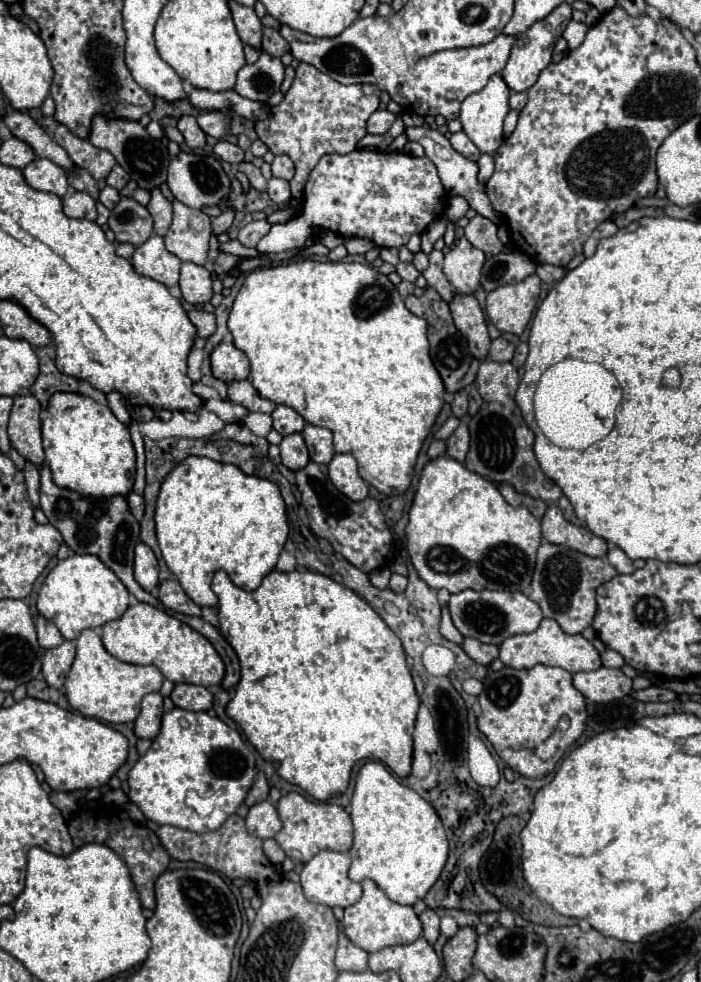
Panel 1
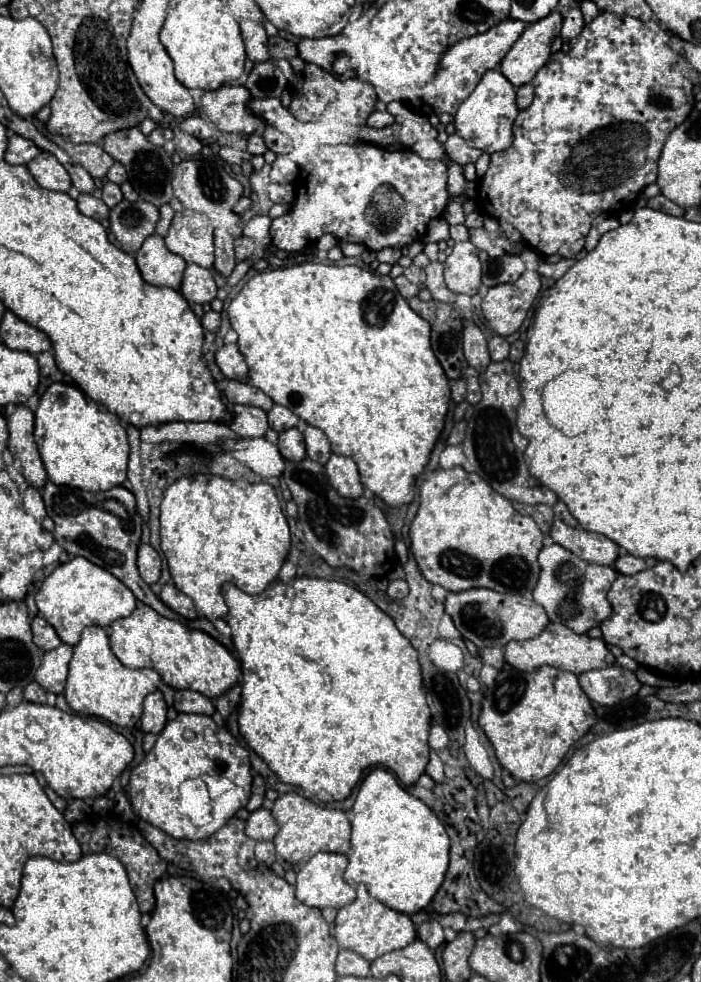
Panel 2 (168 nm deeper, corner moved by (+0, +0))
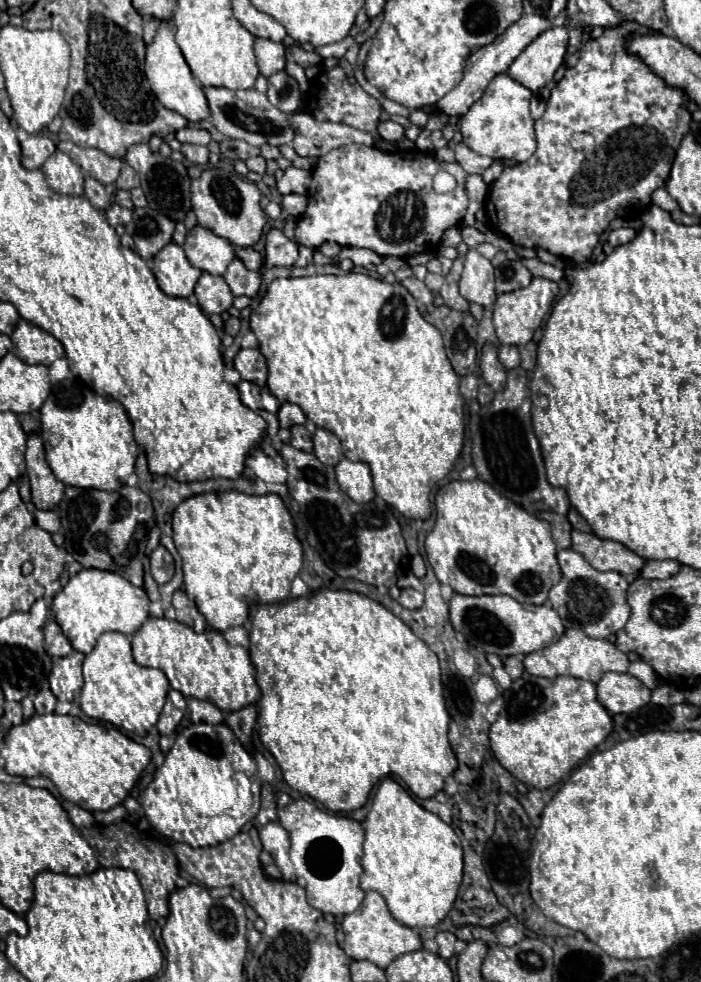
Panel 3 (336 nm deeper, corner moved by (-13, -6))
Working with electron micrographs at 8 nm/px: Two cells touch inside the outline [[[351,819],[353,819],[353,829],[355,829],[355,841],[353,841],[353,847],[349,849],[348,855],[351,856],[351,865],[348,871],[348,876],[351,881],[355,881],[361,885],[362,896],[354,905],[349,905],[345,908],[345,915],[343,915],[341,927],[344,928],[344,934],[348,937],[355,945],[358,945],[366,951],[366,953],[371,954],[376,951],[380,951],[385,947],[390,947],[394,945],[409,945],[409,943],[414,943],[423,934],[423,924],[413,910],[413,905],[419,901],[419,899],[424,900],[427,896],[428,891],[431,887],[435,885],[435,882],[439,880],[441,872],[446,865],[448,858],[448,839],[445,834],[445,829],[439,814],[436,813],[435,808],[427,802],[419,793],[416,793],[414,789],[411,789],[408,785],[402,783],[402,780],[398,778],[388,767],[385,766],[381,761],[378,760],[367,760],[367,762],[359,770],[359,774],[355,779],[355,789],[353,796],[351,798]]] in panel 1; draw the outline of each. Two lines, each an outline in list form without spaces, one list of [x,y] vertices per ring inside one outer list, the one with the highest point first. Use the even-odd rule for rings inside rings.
[[[367,760],[355,779],[355,789],[351,798],[351,819],[355,829],[355,841],[349,849],[351,865],[348,876],[359,884],[371,879],[377,887],[395,903],[413,906],[419,899],[424,900],[428,891],[439,880],[448,858],[448,839],[439,814],[419,793],[402,783],[388,767],[378,760]]]
[[[364,879],[360,885],[362,888],[361,898],[354,905],[349,905],[344,909],[345,915],[341,922],[345,936],[355,945],[371,954],[385,947],[409,945],[422,936],[423,924],[412,906],[399,905],[399,903],[391,901],[371,879]]]

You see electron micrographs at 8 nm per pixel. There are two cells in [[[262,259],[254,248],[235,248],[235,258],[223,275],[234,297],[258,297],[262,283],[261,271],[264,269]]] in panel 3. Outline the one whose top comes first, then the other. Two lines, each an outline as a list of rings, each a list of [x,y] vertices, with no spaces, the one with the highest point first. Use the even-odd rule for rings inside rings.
[[[235,248],[235,258],[240,259],[249,271],[261,272],[264,269],[263,258],[254,248]]]
[[[234,258],[223,275],[234,297],[245,295],[251,299],[258,297],[260,283],[262,283],[261,272],[249,271],[240,259]]]

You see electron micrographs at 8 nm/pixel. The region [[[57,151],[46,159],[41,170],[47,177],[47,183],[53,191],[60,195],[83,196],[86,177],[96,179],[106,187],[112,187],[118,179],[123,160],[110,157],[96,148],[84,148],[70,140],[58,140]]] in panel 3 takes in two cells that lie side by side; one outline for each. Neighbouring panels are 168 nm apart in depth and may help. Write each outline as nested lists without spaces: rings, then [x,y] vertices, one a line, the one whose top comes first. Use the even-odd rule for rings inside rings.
[[[58,140],[56,144],[57,150],[63,151],[75,161],[86,177],[96,179],[108,188],[117,181],[123,160],[110,157],[100,149],[79,147],[70,140]]]
[[[57,150],[50,155],[41,170],[47,177],[47,183],[56,193],[83,196],[86,178],[83,169],[63,151]]]

